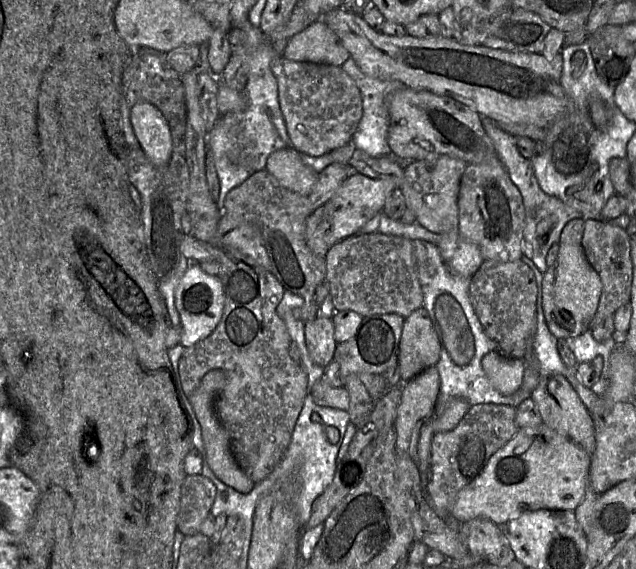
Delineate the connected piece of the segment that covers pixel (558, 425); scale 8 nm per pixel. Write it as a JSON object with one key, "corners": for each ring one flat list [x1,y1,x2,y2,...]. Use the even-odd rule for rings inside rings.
{"corners":[[541,374,539,384,530,395,530,399,534,401,540,412,542,424,578,444,590,456,594,454,596,438,593,420,565,376,561,374]]}

